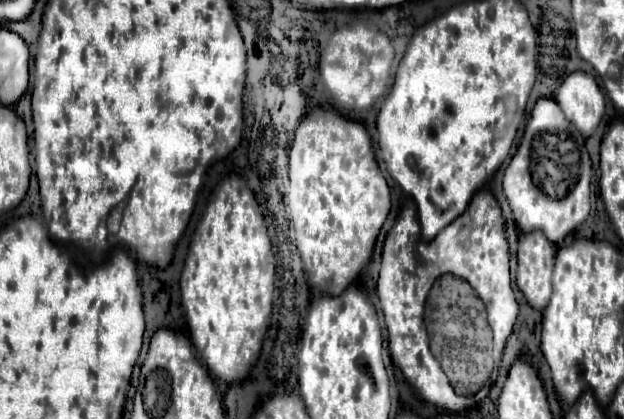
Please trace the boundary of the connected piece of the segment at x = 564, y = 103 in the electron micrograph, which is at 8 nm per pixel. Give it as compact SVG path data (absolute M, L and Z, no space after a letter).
M576 70L566 76L556 90L556 100L564 116L582 132L592 134L604 114L604 94L588 72Z

